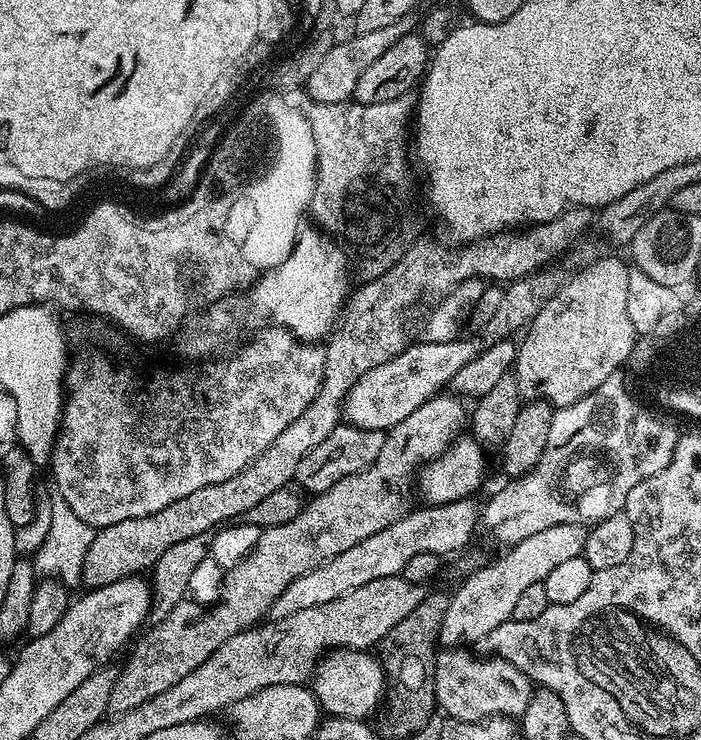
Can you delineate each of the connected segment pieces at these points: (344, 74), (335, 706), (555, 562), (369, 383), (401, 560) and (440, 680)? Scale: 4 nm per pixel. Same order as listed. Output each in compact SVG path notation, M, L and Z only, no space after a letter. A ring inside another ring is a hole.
M415 15L398 18L398 22L390 22L390 26L382 26L378 30L369 32L356 32L349 40L342 39L322 55L321 61L306 81L306 91L314 99L327 104L342 104L351 101L356 95L358 78L366 71L385 50L390 50L398 38L409 35L417 27L418 20Z
M338 648L329 651L327 655L319 661L318 671L310 681L312 695L316 697L317 704L329 717L341 716L351 720L364 720L371 717L377 711L381 703L380 695L384 692L384 680L386 684L386 673L383 663L379 659L372 657L373 653L368 650L358 648Z
M583 524L550 526L511 545L506 551L508 553L498 557L493 564L470 573L464 585L453 594L444 612L444 621L440 624L440 640L444 643L441 645L456 646L459 640L464 639L483 641L494 629L502 626L502 622L512 619L518 597L529 586L543 584L546 574L550 574L550 570L555 570L561 562L583 556L587 538L588 528Z
M457 338L446 342L419 341L420 344L410 344L405 347L390 362L376 366L367 371L349 389L341 415L343 421L358 429L380 430L386 432L390 428L408 418L410 414L431 400L443 388L447 387L454 375L470 362L480 351L480 346L472 340Z
M469 498L466 500L455 500L454 502L446 502L445 504L428 504L424 508L416 508L405 511L397 520L390 526L386 526L386 530L378 530L378 534L370 534L370 538L362 538L362 542L358 542L358 546L350 546L350 550L342 550L342 554L338 554L334 558L330 558L325 564L320 564L314 570L310 570L306 574L302 574L302 578L294 578L294 582L290 582L290 586L286 586L286 590L282 590L282 594L278 594L278 598L274 602L270 613L271 619L281 620L290 614L298 614L298 610L310 610L310 606L322 606L322 602L334 602L334 598L342 598L342 594L350 594L350 590L358 590L358 586L366 586L366 582L374 582L374 578L386 578L387 576L399 576L403 573L406 562L410 562L410 558L414 558L414 554L438 554L442 558L448 558L451 552L460 552L472 540L472 535L476 532L476 527L479 529L482 524L482 508L478 503L475 504L475 499Z
M440 650L436 653L436 702L439 711L445 712L443 714L445 717L471 724L490 716L518 718L523 714L526 710L526 702L530 702L532 697L534 685L526 674L522 674L522 670L518 670L518 666L499 658L483 660L472 652L456 651L460 650Z

